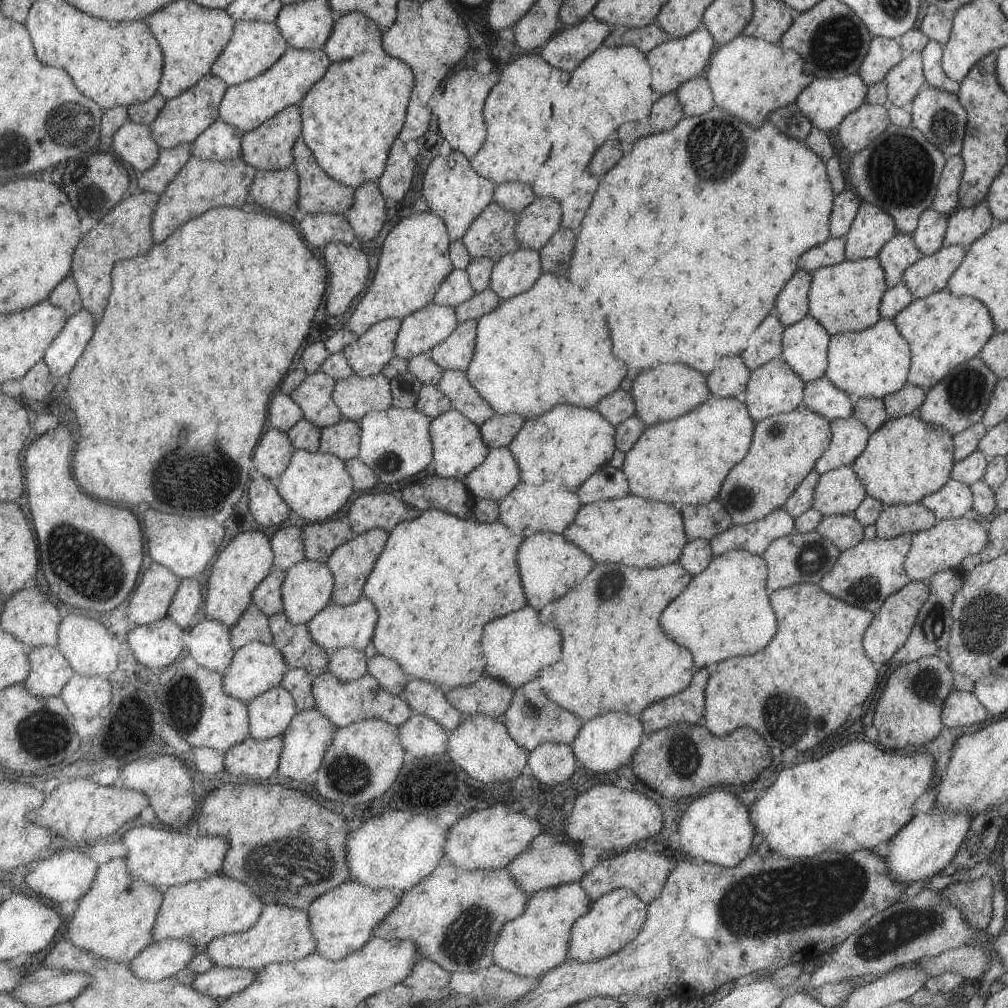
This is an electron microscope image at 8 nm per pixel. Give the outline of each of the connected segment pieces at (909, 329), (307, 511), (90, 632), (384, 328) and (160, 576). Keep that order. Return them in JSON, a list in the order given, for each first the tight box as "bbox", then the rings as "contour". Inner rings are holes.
[{"bbox":[893,291,997,391],"contour":[[[935,291],[920,299],[914,298],[893,320],[895,328],[910,348],[906,382],[920,386],[925,391],[945,377],[948,370],[977,356],[987,339],[997,331],[982,302],[942,291]]]},{"bbox":[278,449,354,523],"contour":[[[297,449],[289,468],[278,482],[278,491],[299,517],[308,520],[309,523],[316,523],[331,518],[347,502],[354,490],[352,478],[343,460],[321,451],[312,453],[305,449]]]},{"bbox":[59,614,119,676],"contour":[[[85,614],[67,615],[62,620],[59,636],[60,650],[67,655],[69,662],[80,675],[105,676],[105,674],[113,674],[119,668],[119,650],[115,646],[115,638],[103,626],[103,622],[93,620]]]},{"bbox":[341,319,399,377],"contour":[[[399,319],[376,322],[355,342],[342,348],[341,354],[352,368],[352,372],[360,377],[379,374],[394,355],[394,340],[399,327]]]},{"bbox":[128,562,182,626],"contour":[[[152,562],[128,604],[128,621],[138,626],[165,618],[181,585],[182,578],[174,570]]]}]

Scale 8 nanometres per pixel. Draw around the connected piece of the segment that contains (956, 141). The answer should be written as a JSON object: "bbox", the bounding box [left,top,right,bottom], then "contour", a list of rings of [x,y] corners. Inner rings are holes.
{"bbox":[908,85,966,158],"contour":[[[924,85],[909,103],[908,110],[911,117],[910,126],[919,130],[945,158],[960,154],[966,125],[966,110],[959,104],[955,93],[949,94]]]}

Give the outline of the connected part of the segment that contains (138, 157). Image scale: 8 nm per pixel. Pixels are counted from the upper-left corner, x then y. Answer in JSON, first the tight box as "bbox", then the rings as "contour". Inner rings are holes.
{"bbox":[112,120,162,174],"contour":[[[130,120],[115,133],[113,139],[112,147],[115,152],[123,162],[130,164],[139,174],[157,164],[162,149],[155,140],[150,125]]]}

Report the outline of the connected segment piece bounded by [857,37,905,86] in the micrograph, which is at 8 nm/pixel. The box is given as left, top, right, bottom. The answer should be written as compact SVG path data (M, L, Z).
M872 37L857 74L867 86L883 81L887 71L901 62L904 55L894 39Z

